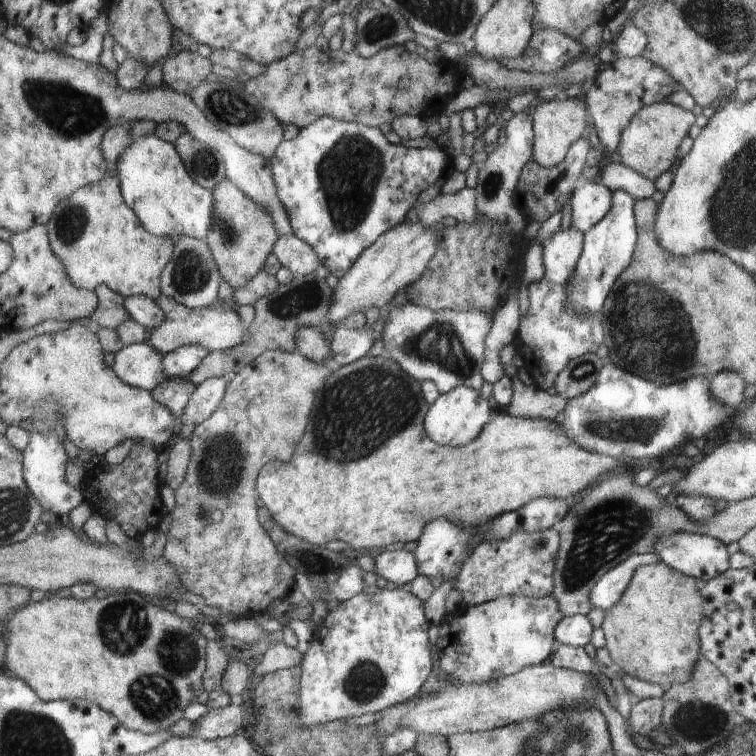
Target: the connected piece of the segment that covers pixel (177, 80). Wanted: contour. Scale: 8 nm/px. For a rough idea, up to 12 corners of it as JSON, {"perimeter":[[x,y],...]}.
{"perimeter":[[182,50],[162,82],[188,95],[210,72],[208,57]]}

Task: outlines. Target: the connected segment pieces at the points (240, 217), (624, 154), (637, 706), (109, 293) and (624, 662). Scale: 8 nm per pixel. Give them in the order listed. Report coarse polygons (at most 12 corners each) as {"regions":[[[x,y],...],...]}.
{"regions":[[[230,180],[212,192],[204,239],[221,280],[244,288],[279,240],[274,219]],[[645,105],[622,132],[622,165],[655,181],[696,116]],[[660,698],[634,701],[629,735],[648,737],[661,726]],[[106,285],[94,291],[100,304],[94,324],[115,329],[129,317],[125,298]],[[639,566],[601,625],[620,671],[668,690],[693,677],[701,592]]]}

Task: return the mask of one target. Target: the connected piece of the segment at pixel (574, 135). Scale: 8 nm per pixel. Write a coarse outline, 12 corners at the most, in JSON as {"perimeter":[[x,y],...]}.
{"perimeter":[[578,97],[542,102],[531,114],[533,160],[565,161],[588,126]]}

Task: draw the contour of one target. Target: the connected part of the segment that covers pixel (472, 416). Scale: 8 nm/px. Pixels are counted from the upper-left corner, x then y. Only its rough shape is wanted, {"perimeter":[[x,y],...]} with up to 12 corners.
{"perimeter":[[476,389],[440,394],[425,416],[438,444],[468,445],[489,424]]}

